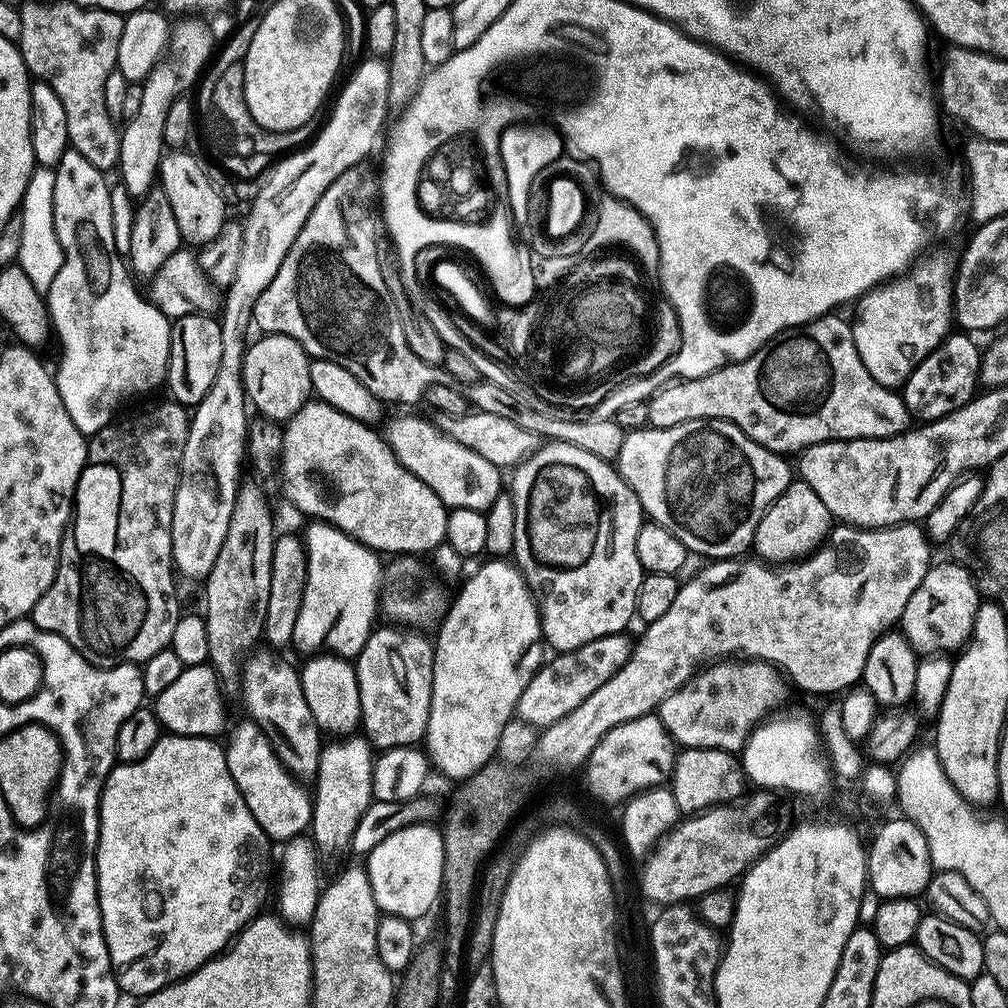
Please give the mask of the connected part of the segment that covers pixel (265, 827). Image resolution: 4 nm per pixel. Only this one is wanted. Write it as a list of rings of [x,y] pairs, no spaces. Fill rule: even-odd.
[[[247,718],[241,719],[241,724],[236,724],[227,733],[228,744],[224,748],[226,754],[226,766],[230,766],[230,778],[234,778],[234,786],[246,798],[246,806],[250,806],[250,814],[254,814],[254,822],[262,826],[262,830],[267,834],[269,841],[287,842],[293,840],[295,836],[307,833],[312,823],[312,801],[313,797],[299,785],[297,777],[293,776],[284,768],[284,763],[274,754],[266,734],[262,734],[259,726]]]

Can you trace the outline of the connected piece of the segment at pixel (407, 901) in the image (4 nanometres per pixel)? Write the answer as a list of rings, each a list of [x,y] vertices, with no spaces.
[[[425,822],[422,824],[411,824],[405,828],[394,830],[390,838],[382,838],[374,850],[366,853],[366,871],[370,890],[374,890],[374,902],[381,913],[406,918],[413,922],[419,922],[432,907],[437,906],[441,899],[443,886],[443,831],[435,828],[435,823]]]

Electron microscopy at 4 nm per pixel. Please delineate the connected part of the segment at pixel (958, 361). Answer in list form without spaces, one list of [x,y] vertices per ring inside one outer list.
[[[950,334],[947,336],[922,363],[916,366],[915,370],[910,374],[908,381],[902,385],[904,405],[908,408],[909,417],[916,419],[917,416],[917,421],[920,422],[941,420],[942,417],[949,416],[954,410],[958,410],[962,406],[969,404],[972,397],[977,395],[982,355],[981,345],[976,345],[975,342],[972,341],[975,339],[973,339],[971,335],[956,335],[957,334]]]

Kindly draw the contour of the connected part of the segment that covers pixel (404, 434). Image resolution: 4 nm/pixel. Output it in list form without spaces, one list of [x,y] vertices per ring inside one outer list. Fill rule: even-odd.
[[[400,416],[386,431],[388,445],[392,453],[414,474],[422,478],[438,498],[442,498],[445,508],[465,508],[487,512],[489,506],[502,494],[500,488],[501,469],[496,468],[482,454],[474,454],[462,442],[454,442],[441,428],[436,427],[431,419],[423,420],[420,416]]]

